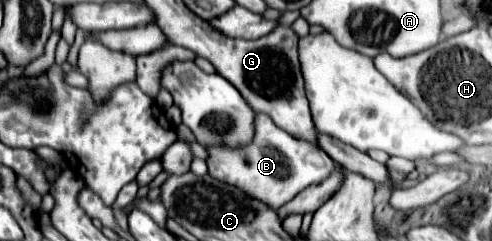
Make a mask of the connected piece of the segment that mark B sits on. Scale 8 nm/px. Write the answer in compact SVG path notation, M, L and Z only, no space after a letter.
M261 112L255 114L255 138L249 144L241 148L227 148L225 144L207 148L209 176L243 190L247 196L253 196L275 210L293 200L303 188L321 184L327 176L331 176L335 166L337 164L331 156L327 156L319 146L291 136Z

